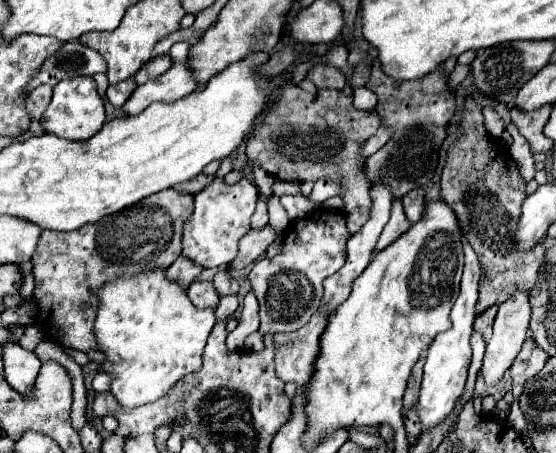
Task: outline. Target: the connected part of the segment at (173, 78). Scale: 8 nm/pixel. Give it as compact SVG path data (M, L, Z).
M187 62L173 64L165 74L161 74L161 78L137 86L131 98L123 104L123 112L135 116L153 102L175 102L191 94L191 88L195 88L195 84L191 84L191 76L187 76Z

